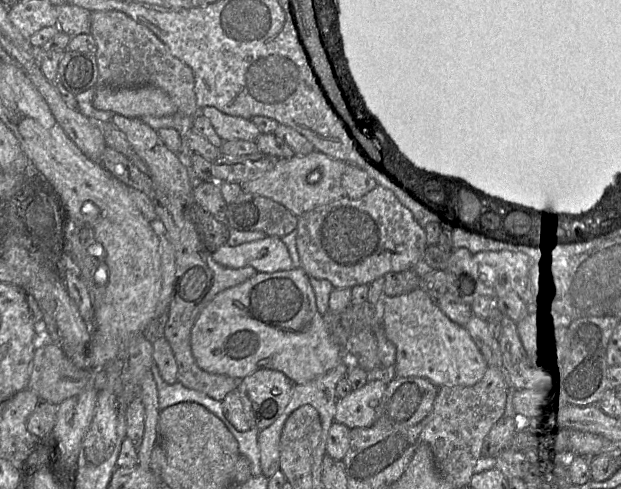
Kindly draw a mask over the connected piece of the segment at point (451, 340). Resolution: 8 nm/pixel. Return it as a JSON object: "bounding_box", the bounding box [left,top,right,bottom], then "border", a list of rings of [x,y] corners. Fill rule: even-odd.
{"bounding_box":[382,287,489,388],"border":[[[420,287],[410,293],[382,299],[385,336],[396,347],[394,377],[423,377],[438,388],[473,386],[489,367],[464,326],[450,320]]]}

